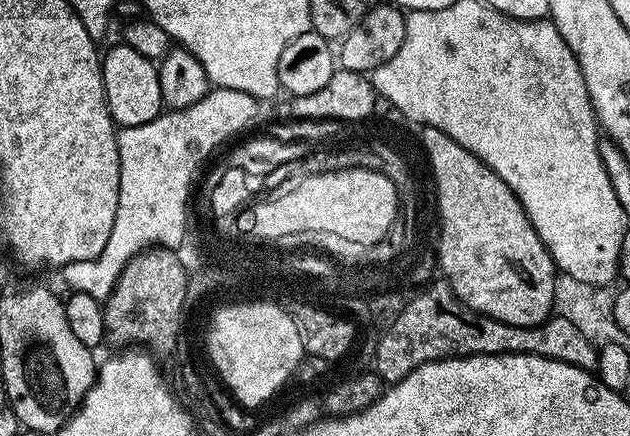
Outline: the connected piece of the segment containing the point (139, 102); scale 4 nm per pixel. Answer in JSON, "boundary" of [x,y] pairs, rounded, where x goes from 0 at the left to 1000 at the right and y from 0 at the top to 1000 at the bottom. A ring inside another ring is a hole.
{"boundary":[[[186,99],[173,122],[162,131],[165,170],[165,225],[179,280],[186,289],[205,296],[225,282],[238,282],[252,268],[260,229],[254,197],[254,163],[246,138],[222,126],[213,108]]]}

